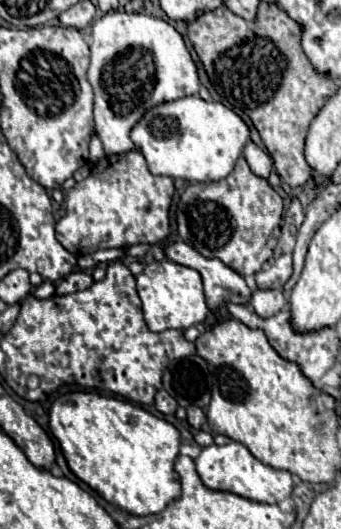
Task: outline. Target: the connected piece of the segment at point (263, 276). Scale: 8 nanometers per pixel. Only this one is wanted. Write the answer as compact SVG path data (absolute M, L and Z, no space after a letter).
M281 254L277 260L273 260L267 270L257 272L255 282L259 288L281 288L287 278L291 276L293 266L291 266L291 254Z

